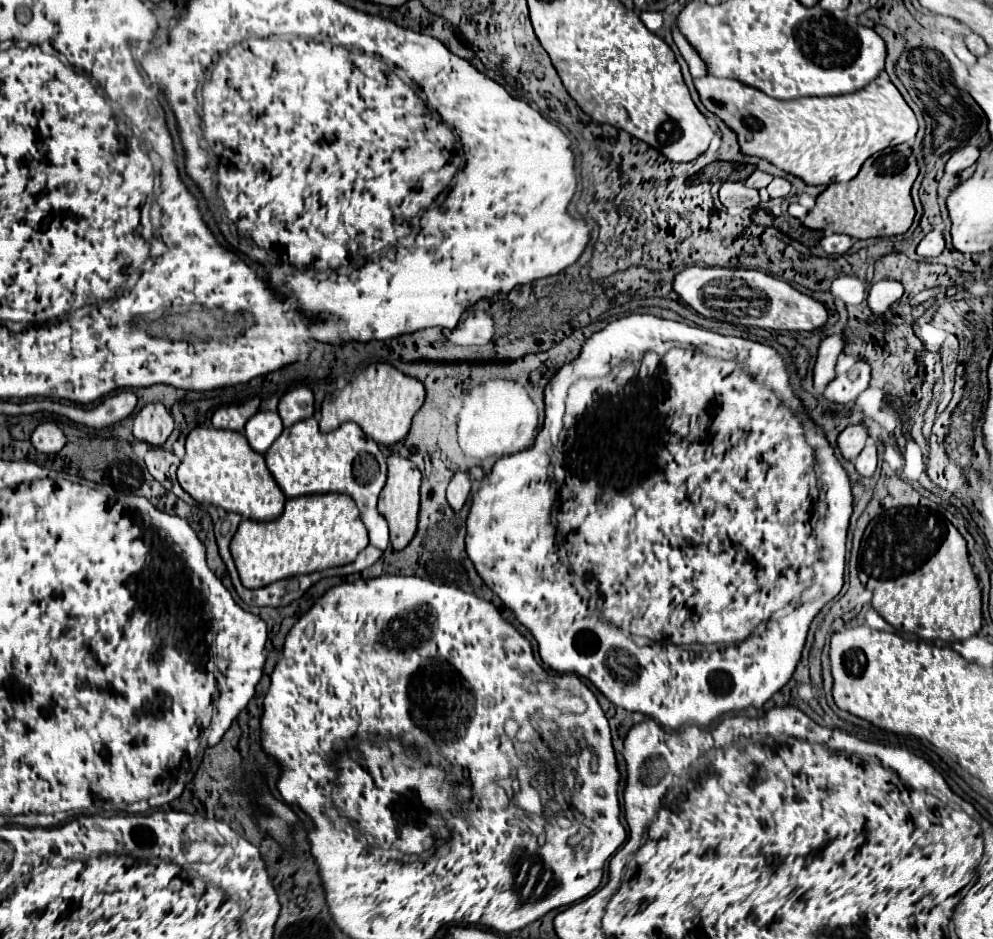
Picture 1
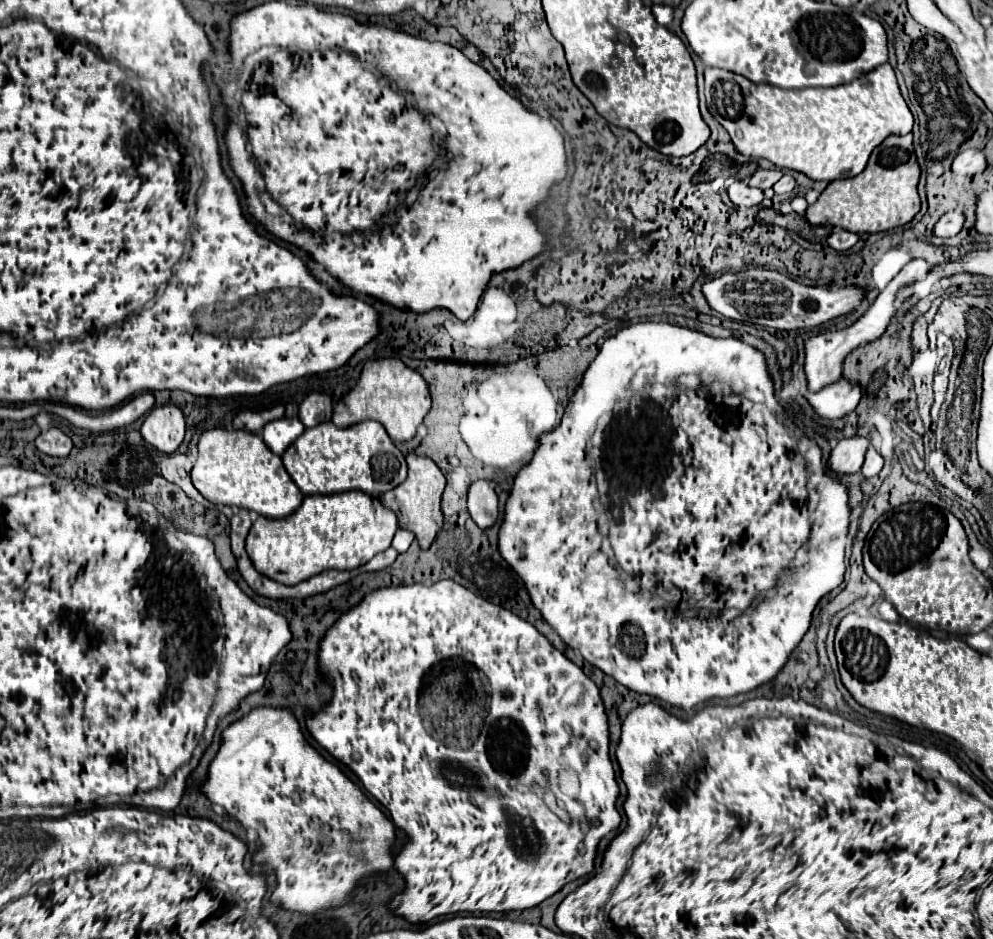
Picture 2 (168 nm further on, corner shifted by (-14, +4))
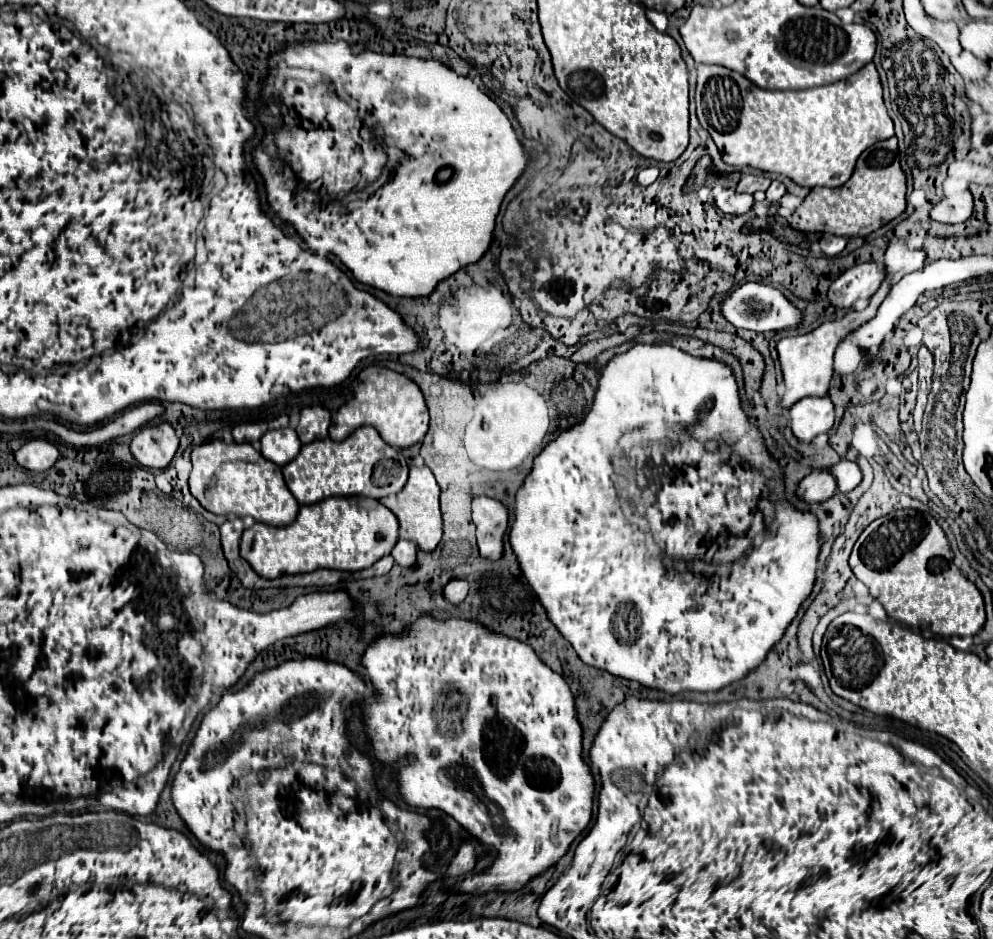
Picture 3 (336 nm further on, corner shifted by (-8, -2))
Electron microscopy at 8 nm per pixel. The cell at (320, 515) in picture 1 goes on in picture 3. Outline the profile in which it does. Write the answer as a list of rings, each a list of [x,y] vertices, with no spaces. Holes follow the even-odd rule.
[[[330,497],[298,511],[294,523],[270,527],[254,523],[246,529],[240,543],[240,555],[260,577],[278,579],[282,575],[310,573],[322,567],[340,571],[360,571],[388,555],[398,541],[398,521],[390,509],[376,499],[366,497]]]

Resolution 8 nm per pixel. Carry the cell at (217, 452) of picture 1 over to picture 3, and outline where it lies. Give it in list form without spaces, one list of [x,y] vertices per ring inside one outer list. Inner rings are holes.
[[[208,441],[194,447],[188,483],[200,505],[216,515],[250,515],[260,523],[284,527],[296,519],[300,509],[298,501],[284,483],[280,467],[264,459],[250,443],[226,445],[224,441]]]

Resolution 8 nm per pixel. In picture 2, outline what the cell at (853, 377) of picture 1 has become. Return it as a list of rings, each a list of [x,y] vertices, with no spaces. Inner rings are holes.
[[[840,379],[834,385],[828,385],[816,393],[808,393],[806,399],[816,415],[822,419],[834,421],[852,413],[862,397],[860,385],[850,383],[848,379]]]

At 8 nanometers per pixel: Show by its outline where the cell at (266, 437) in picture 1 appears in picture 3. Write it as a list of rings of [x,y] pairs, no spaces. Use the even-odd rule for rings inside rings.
[[[284,427],[284,429],[276,429],[276,431],[268,431],[262,439],[260,439],[260,443],[262,443],[262,455],[268,459],[268,461],[272,461],[272,463],[276,463],[276,465],[286,465],[288,461],[292,461],[296,455],[298,455],[298,451],[300,451],[300,447],[302,447],[302,443],[300,443],[300,439],[296,437],[296,431],[292,429],[292,427]]]

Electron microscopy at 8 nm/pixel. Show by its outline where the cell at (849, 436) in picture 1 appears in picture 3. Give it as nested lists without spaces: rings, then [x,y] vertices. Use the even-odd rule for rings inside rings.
[[[828,469],[812,471],[808,477],[802,479],[802,483],[798,487],[798,495],[810,503],[826,501],[828,497],[834,495],[834,491],[836,491],[836,477],[832,477],[832,473],[828,473]]]

